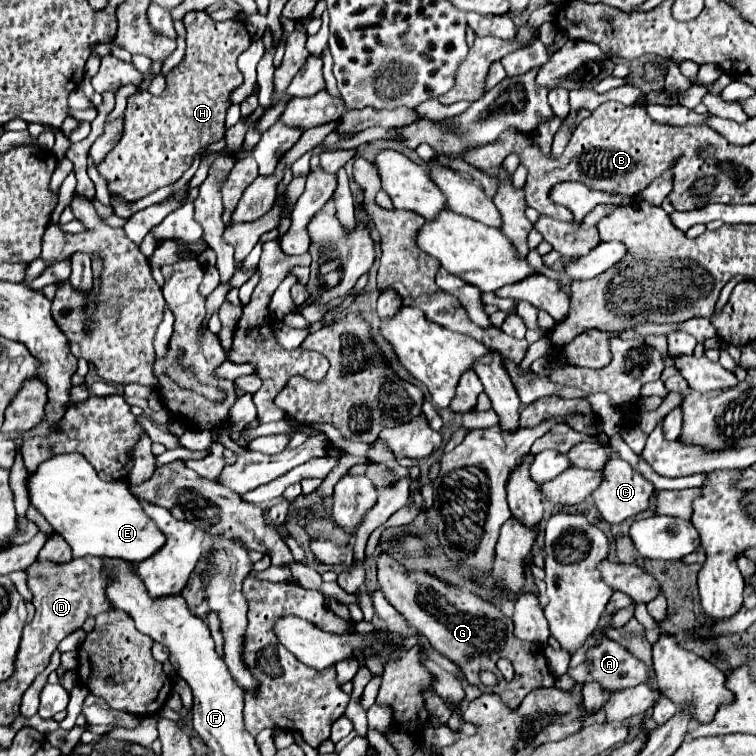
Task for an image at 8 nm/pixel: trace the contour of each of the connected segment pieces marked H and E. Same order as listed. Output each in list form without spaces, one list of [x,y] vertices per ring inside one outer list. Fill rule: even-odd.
[[[187,12],[187,54],[181,64],[177,64],[167,76],[167,88],[161,96],[151,96],[149,92],[139,92],[127,98],[125,110],[125,132],[121,142],[105,156],[99,164],[103,176],[129,176],[129,184],[119,184],[119,196],[125,200],[141,200],[143,196],[155,192],[157,188],[175,184],[183,172],[191,166],[195,154],[213,142],[219,142],[225,136],[225,112],[231,106],[231,92],[241,86],[243,74],[237,68],[237,58],[251,44],[251,36],[241,20],[215,22],[205,12]]]
[[[59,454],[55,458],[45,460],[39,470],[29,478],[29,494],[31,504],[47,518],[55,532],[61,532],[69,546],[73,548],[73,556],[105,556],[105,558],[121,558],[125,562],[141,562],[153,556],[165,544],[165,534],[157,528],[157,524],[145,514],[139,500],[129,492],[125,480],[103,482],[95,468],[81,454]]]

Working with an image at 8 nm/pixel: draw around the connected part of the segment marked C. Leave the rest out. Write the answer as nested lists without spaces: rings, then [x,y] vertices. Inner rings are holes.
[[[615,456],[613,460],[609,460],[609,464],[603,468],[603,472],[605,472],[605,482],[601,482],[601,488],[597,488],[597,492],[593,492],[595,506],[599,508],[603,520],[607,520],[609,524],[623,522],[649,508],[649,500],[655,492],[655,486],[649,480],[645,480],[637,470],[633,470],[625,460]]]

